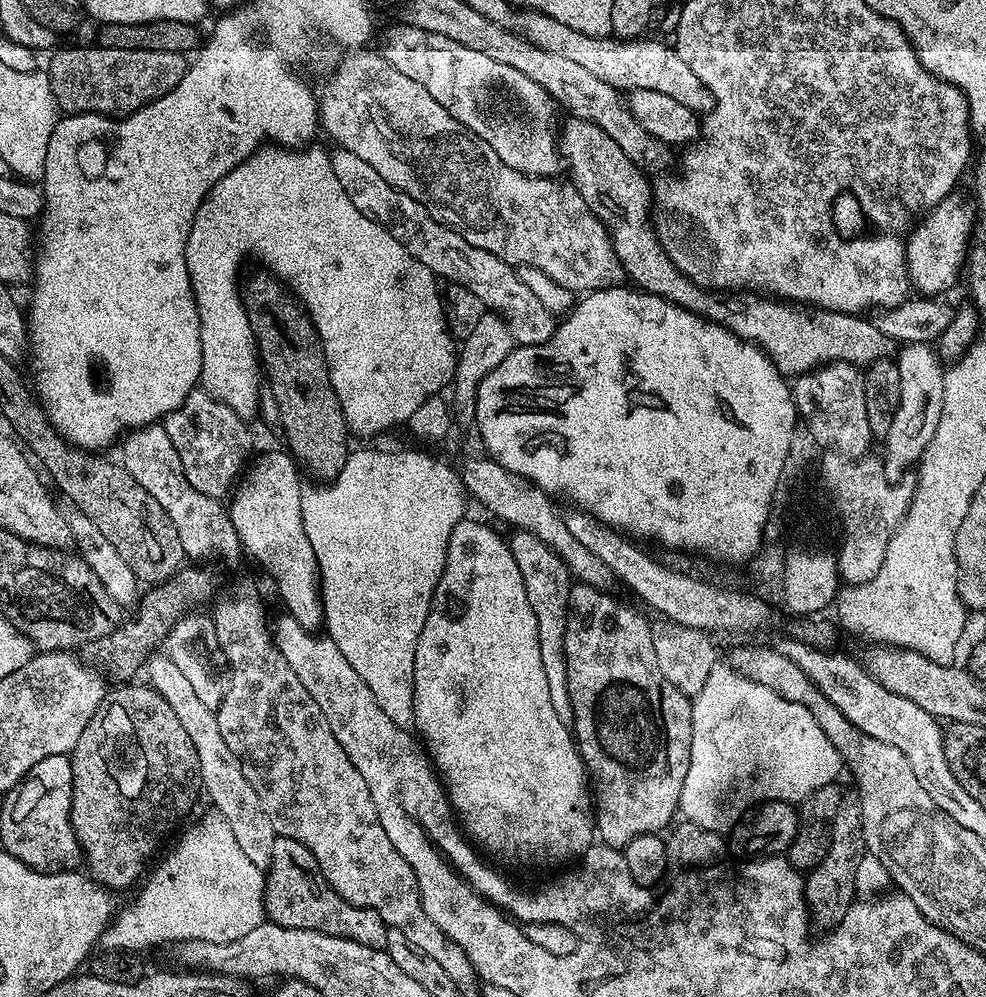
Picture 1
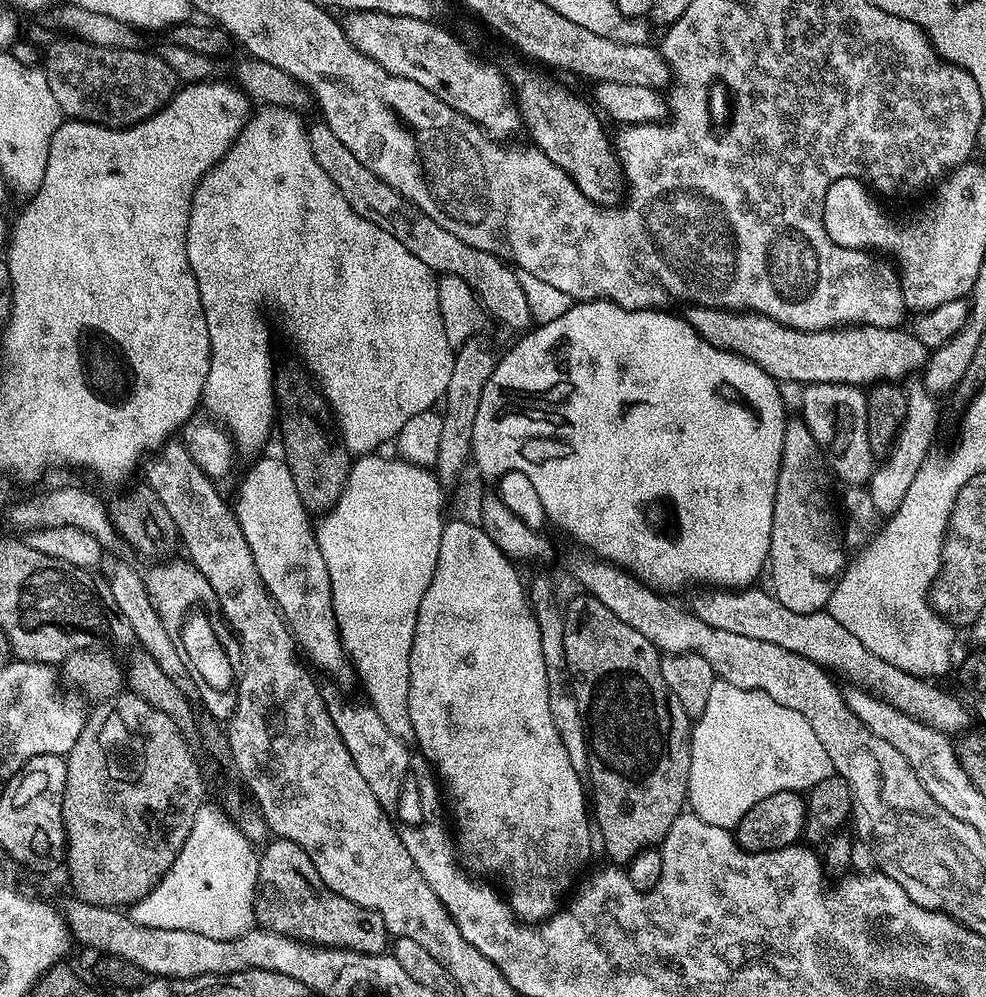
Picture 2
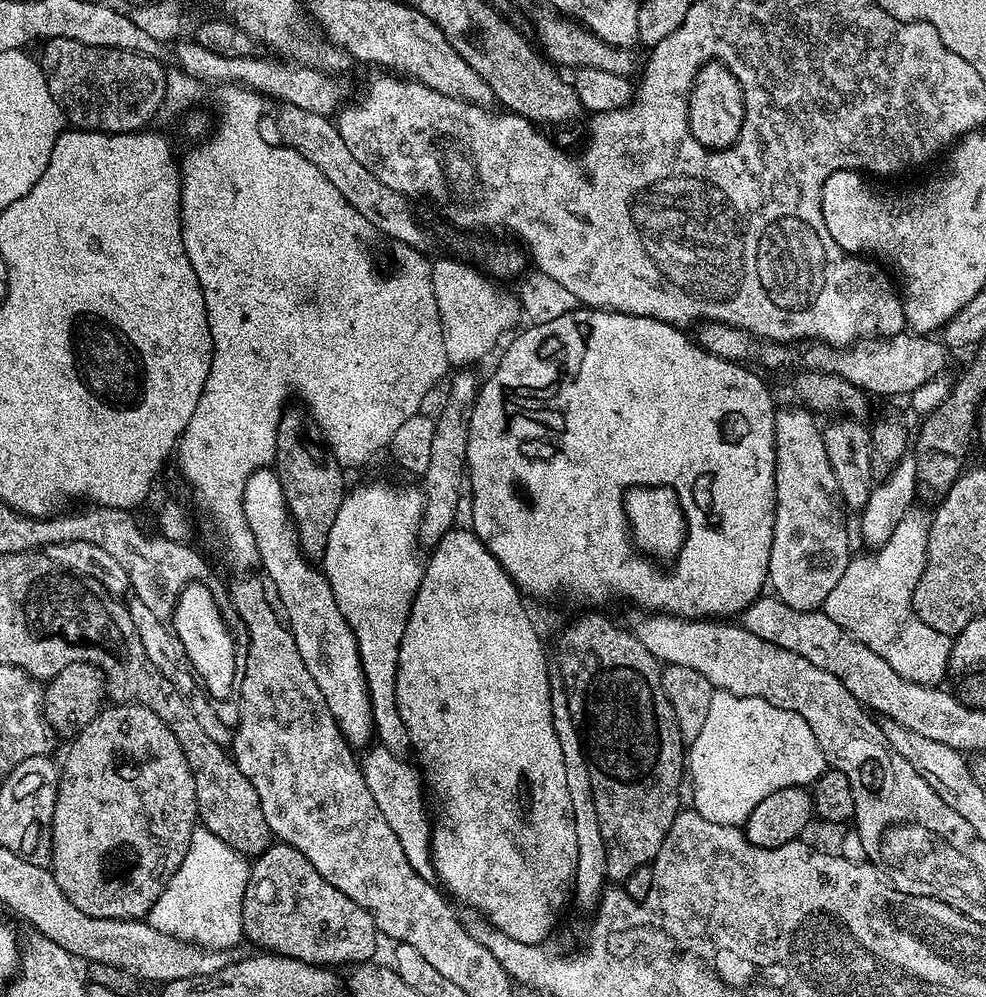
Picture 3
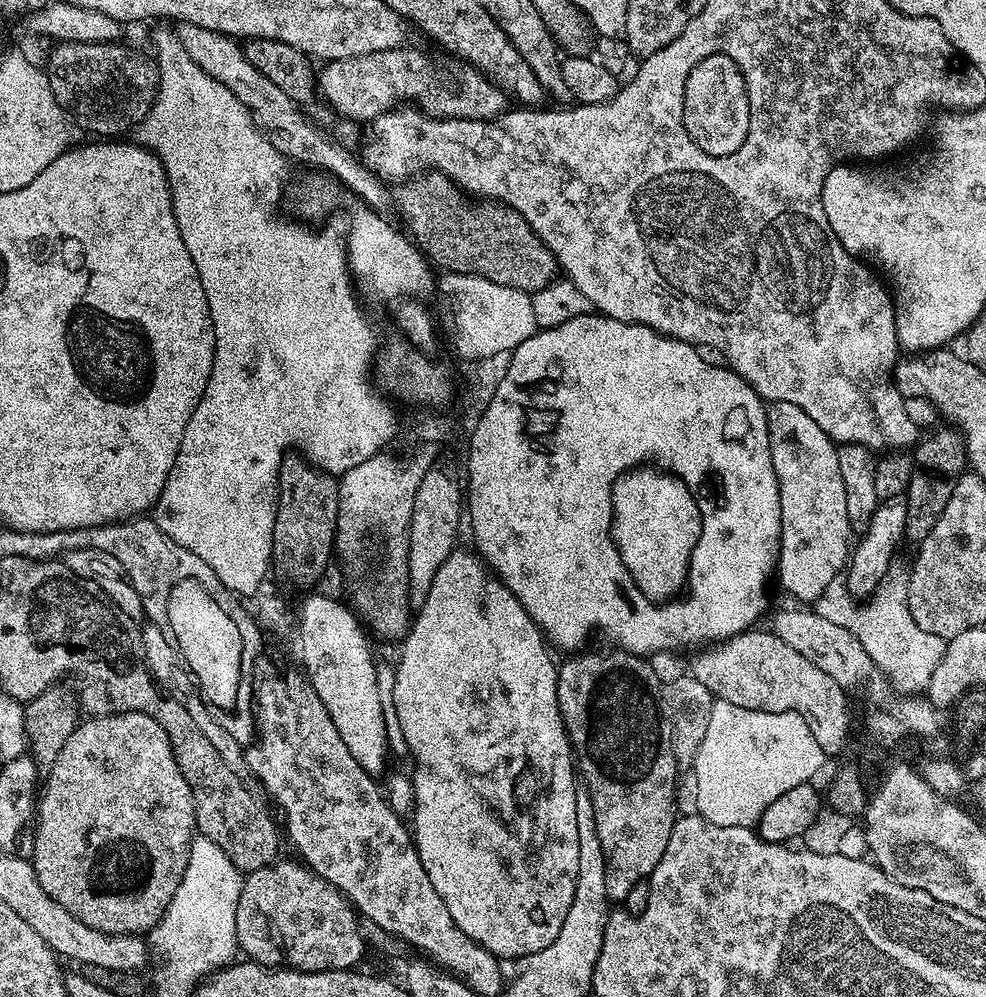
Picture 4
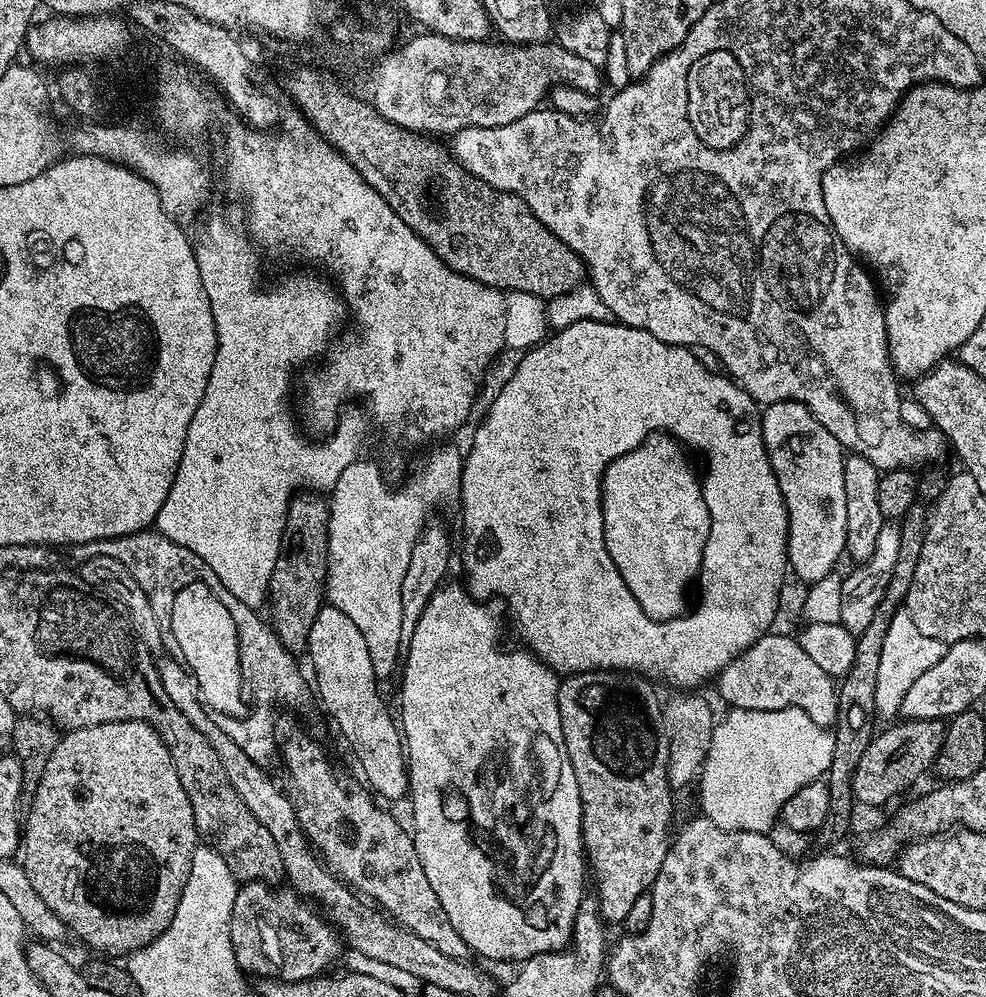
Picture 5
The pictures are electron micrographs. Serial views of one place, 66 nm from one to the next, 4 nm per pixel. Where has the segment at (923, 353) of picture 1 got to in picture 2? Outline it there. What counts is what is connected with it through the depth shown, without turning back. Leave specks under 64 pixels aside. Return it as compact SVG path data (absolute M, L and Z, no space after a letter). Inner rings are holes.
M923 386L907 393L906 414L901 419L896 441L888 455L879 461L873 471L868 488L872 499L872 507L877 513L891 514L898 510L902 498L906 498L906 490L910 490L910 482L914 482L914 474L924 465L924 460L933 451L932 438L936 432L936 422L940 418L940 408L936 405L937 397Z

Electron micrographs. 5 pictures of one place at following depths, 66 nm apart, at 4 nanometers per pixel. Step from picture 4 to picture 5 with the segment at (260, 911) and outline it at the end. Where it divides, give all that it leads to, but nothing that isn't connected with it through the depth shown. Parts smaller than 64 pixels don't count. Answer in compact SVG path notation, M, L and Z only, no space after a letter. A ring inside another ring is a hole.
M250 880L241 883L236 889L236 897L234 898L234 910L230 914L230 942L234 946L234 958L238 962L240 971L249 977L255 978L279 978L281 980L310 980L313 976L319 976L325 971L324 968L342 949L342 937L327 919L309 901L305 900L295 888L291 886L273 886L271 884L263 884L257 880Z

